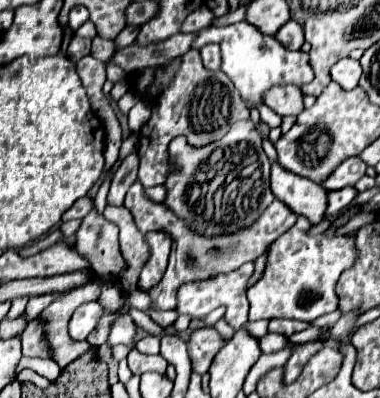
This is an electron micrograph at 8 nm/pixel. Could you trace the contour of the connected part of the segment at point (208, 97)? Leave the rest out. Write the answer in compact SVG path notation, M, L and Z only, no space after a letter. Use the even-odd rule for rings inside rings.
M187 51L181 57L181 65L173 77L173 83L153 101L153 115L139 131L139 181L143 187L163 185L169 173L175 171L175 165L169 161L169 143L171 139L183 135L191 147L205 147L219 141L229 133L229 127L235 121L249 119L249 107L243 103L239 91L227 79L223 71L205 71L199 51Z

